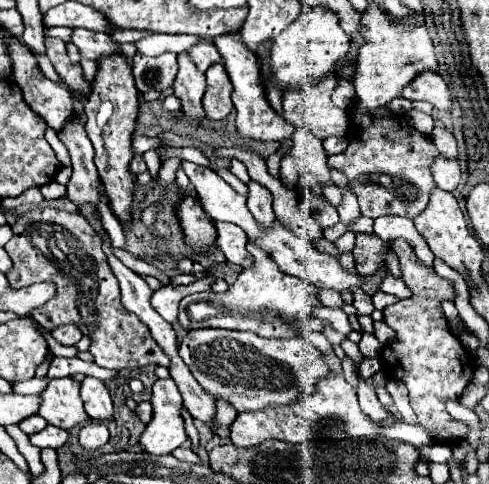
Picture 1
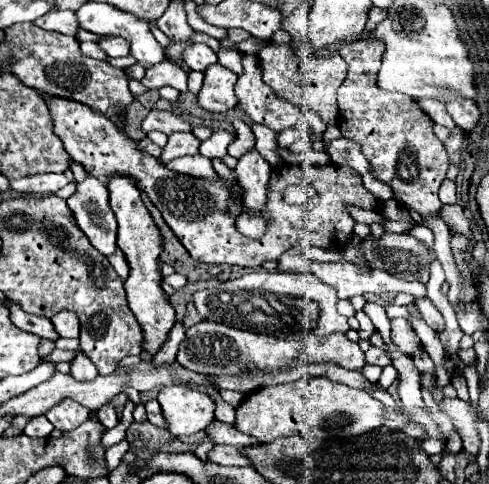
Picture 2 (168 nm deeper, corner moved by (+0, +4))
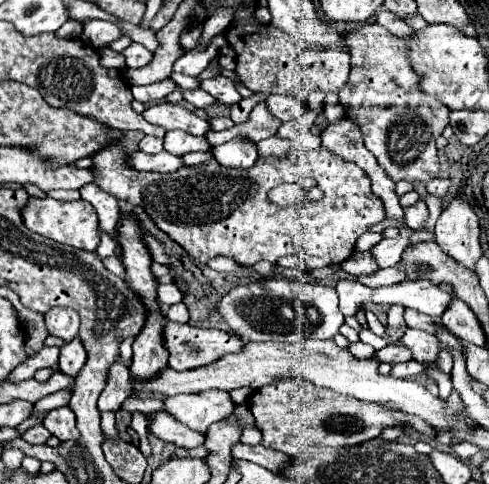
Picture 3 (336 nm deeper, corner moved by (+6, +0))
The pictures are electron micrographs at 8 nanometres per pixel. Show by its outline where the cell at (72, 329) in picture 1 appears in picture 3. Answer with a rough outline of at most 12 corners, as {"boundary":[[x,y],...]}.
{"boundary":[[70,307],[46,315],[50,335],[70,341],[78,335],[80,317]]}

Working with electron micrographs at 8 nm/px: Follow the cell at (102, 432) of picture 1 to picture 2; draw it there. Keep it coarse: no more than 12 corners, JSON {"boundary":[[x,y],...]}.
{"boundary":[[102,405],[98,421],[106,429],[118,425],[114,407]]}

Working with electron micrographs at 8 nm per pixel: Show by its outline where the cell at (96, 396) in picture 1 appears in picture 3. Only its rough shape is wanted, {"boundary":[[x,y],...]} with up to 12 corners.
{"boundary":[[78,337],[60,347],[58,369],[76,377],[86,351]]}

